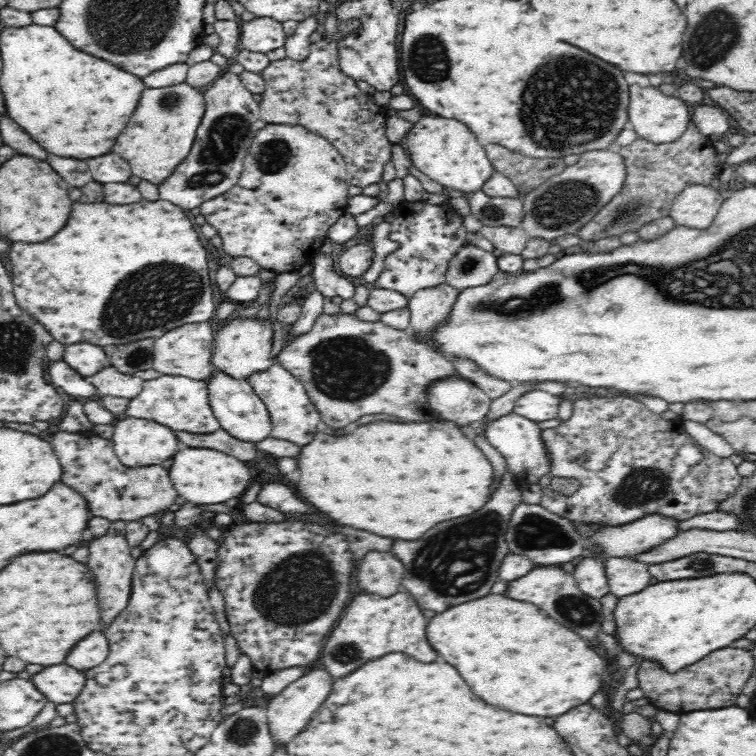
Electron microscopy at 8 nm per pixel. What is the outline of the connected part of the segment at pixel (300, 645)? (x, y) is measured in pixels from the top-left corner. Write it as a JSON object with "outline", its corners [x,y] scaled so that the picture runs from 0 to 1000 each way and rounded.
{"outline":[[[333,690],[320,693],[304,701],[296,714],[290,718],[287,749],[284,754],[284,772],[298,794],[298,812],[304,827],[304,837],[313,847],[320,864],[325,864],[333,878],[347,889],[362,889],[370,884],[386,884],[386,881],[410,881],[410,876],[421,873],[421,865],[426,862],[429,844],[439,836],[442,823],[450,817],[460,791],[466,788],[466,759],[468,759],[468,738],[460,725],[460,714],[452,706],[439,706],[437,701],[418,696],[418,693],[402,693],[402,690],[370,690],[370,693],[349,693],[349,690]]]}

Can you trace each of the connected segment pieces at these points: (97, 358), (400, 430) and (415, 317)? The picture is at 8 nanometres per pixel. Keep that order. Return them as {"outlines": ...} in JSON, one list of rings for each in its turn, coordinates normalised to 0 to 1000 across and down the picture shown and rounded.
{"outlines":[[[[116,451],[86,456],[83,478],[110,499],[122,497],[147,483],[135,459]]],[[[586,556],[537,561],[492,558],[476,563],[471,577],[434,577],[423,570],[394,603],[394,616],[399,624],[394,651],[447,693],[471,696],[476,701],[526,714],[558,712],[558,706],[574,698],[579,690],[619,683],[648,661],[653,624],[632,590],[608,569],[610,563]]],[[[587,374],[553,384],[541,394],[541,439],[556,455],[567,458],[577,434],[595,418],[606,390],[606,382]]]]}

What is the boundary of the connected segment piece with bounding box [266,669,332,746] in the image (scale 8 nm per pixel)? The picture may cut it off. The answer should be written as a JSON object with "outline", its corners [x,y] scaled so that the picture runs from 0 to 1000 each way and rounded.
{"outline":[[[406,885],[399,897],[394,897],[392,902],[384,903],[369,918],[361,919],[354,929],[352,946],[356,967],[360,978],[362,978],[362,985],[381,984],[381,981],[389,979],[392,971],[402,968],[405,958],[415,947],[413,942],[418,942],[426,934],[426,929],[431,926],[431,921],[437,918],[437,913],[439,913],[439,894],[434,892],[431,885]]]}

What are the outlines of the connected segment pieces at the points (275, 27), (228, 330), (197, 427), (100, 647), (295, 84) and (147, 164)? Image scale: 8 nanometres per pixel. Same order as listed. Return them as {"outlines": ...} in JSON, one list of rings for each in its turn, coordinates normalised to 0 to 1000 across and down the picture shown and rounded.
{"outlines":[[[[337,22],[329,29],[317,29],[320,61],[333,69],[352,71],[357,66],[365,66],[376,61],[378,45],[373,38],[373,30],[357,22]]],[[[339,418],[327,422],[303,421],[299,426],[287,429],[279,471],[282,487],[315,503],[325,503],[339,492],[354,489],[364,479],[357,468],[360,446],[361,435],[356,421],[352,423],[344,423]]],[[[214,495],[204,503],[190,504],[185,521],[173,528],[163,546],[175,553],[204,556],[231,571],[280,574],[292,567],[278,538],[274,504],[246,499]]],[[[124,833],[93,860],[87,878],[101,886],[116,886],[138,876],[140,868],[143,868],[143,847],[132,833]]],[[[450,28],[446,33],[446,41],[434,54],[426,49],[419,56],[411,57],[407,74],[398,81],[381,75],[360,81],[347,95],[347,103],[351,108],[351,118],[347,132],[343,135],[345,157],[356,164],[369,164],[384,167],[397,165],[410,175],[418,175],[419,179],[434,183],[447,196],[447,201],[455,206],[462,242],[468,246],[481,249],[488,243],[505,242],[505,226],[508,220],[519,212],[520,189],[511,181],[511,156],[505,159],[505,143],[489,130],[484,130],[481,122],[471,112],[466,102],[458,99],[450,91],[447,82],[447,56],[468,42],[476,30],[467,28]]],[[[245,108],[220,116],[190,119],[183,143],[177,146],[169,167],[161,172],[148,198],[172,214],[177,233],[201,243],[214,243],[249,206],[270,147],[267,118],[254,116]]]]}

